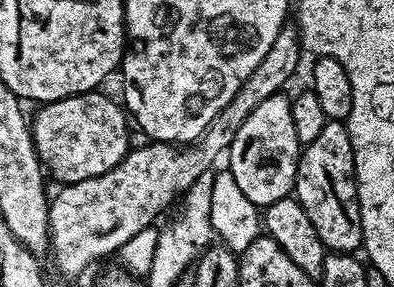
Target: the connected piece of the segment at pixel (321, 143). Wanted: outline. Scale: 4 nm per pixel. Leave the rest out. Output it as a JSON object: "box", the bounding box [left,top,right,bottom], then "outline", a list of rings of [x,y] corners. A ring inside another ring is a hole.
{"box":[294,121,364,253],"outline":[[[330,121],[322,129],[322,133],[318,133],[318,137],[314,137],[312,143],[307,144],[300,152],[300,163],[296,166],[296,185],[294,188],[294,197],[302,205],[302,209],[306,209],[306,217],[310,217],[314,229],[318,229],[318,237],[322,237],[325,248],[332,253],[356,253],[361,250],[364,234],[362,233],[362,221],[360,220],[360,203],[356,200],[356,166],[354,165],[354,153],[352,152],[352,142],[348,136],[347,126],[340,121]]]}

